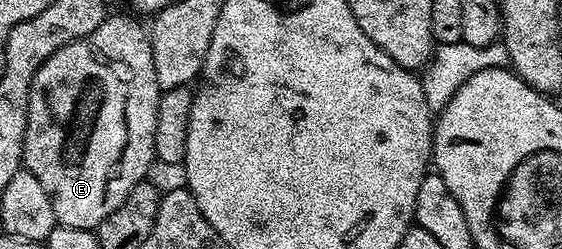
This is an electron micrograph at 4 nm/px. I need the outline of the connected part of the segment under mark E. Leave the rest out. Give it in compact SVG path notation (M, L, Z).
M107 16L106 21L100 23L100 27L96 27L96 31L92 31L92 35L84 35L84 39L76 39L72 43L60 47L60 51L53 53L38 68L32 79L32 91L28 103L28 119L22 144L22 165L32 175L36 175L36 179L40 179L44 191L48 191L48 195L52 199L52 211L57 224L97 230L100 222L108 219L108 215L112 215L112 211L116 211L116 207L120 207L120 203L124 203L124 199L128 199L128 191L132 191L132 187L136 187L136 183L146 180L148 167L156 160L154 136L156 135L156 111L158 110L159 96L156 67L152 63L150 34L145 24L141 25L140 22L133 21L130 17Z

